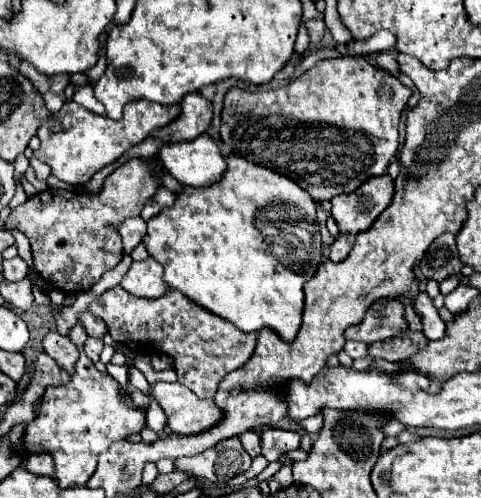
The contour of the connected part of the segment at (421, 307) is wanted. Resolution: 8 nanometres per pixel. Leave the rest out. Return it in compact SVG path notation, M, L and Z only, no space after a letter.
M420 293L420 295L416 295L412 299L412 303L420 311L420 319L422 319L422 325L424 325L424 335L430 341L442 339L446 335L446 323L442 325L442 319L440 319L440 315L438 315L432 299L426 293Z

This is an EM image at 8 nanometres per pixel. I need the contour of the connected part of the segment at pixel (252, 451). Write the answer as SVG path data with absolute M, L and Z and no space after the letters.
M244 431L242 435L238 435L238 439L242 441L242 447L246 449L246 453L250 455L250 457L258 457L260 455L260 451L262 451L262 447L260 447L260 433L258 431Z

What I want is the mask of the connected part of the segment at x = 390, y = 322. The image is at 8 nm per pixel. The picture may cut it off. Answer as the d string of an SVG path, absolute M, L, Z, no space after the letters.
M390 297L378 299L364 313L362 323L348 327L344 331L344 337L352 341L362 341L366 345L396 337L408 329L404 311L406 307L398 299L390 299Z

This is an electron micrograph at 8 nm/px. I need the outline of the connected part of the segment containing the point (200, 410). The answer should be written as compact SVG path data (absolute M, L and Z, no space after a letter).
M156 383L150 393L168 415L168 427L178 435L208 431L224 419L224 411L212 399L198 399L186 385Z

